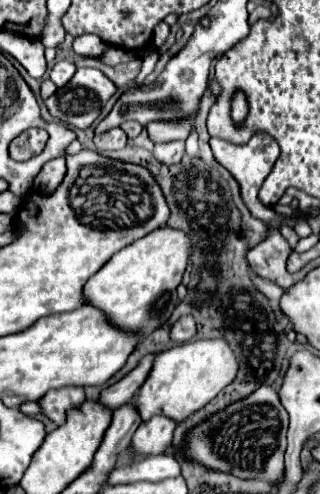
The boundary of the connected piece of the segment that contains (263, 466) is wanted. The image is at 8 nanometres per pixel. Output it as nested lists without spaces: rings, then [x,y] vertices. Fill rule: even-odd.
[[[260,386],[248,398],[230,404],[228,408],[216,412],[200,426],[196,426],[188,438],[186,456],[216,468],[222,472],[232,472],[240,478],[280,478],[284,470],[286,452],[286,432],[288,432],[288,412],[280,404],[280,396],[272,386]]]

